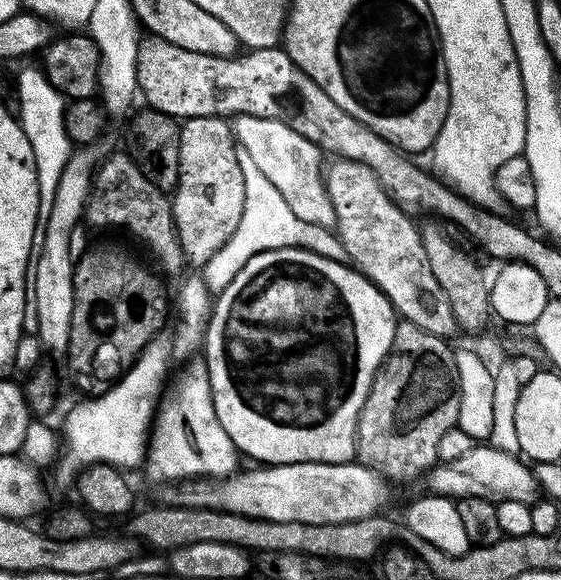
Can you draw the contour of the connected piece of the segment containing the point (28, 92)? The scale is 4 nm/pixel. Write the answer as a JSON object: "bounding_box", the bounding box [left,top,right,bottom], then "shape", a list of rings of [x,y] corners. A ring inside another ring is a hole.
{"bounding_box":[16,68,72,215],"shape":[[[41,68],[36,73],[26,73],[26,76],[22,77],[22,85],[16,90],[16,97],[16,116],[22,124],[24,133],[28,135],[28,143],[32,143],[32,155],[36,159],[36,179],[40,187],[38,211],[39,214],[46,215],[52,207],[60,175],[64,175],[64,167],[70,162],[72,152],[72,142],[66,133],[68,101],[51,87]]]}

